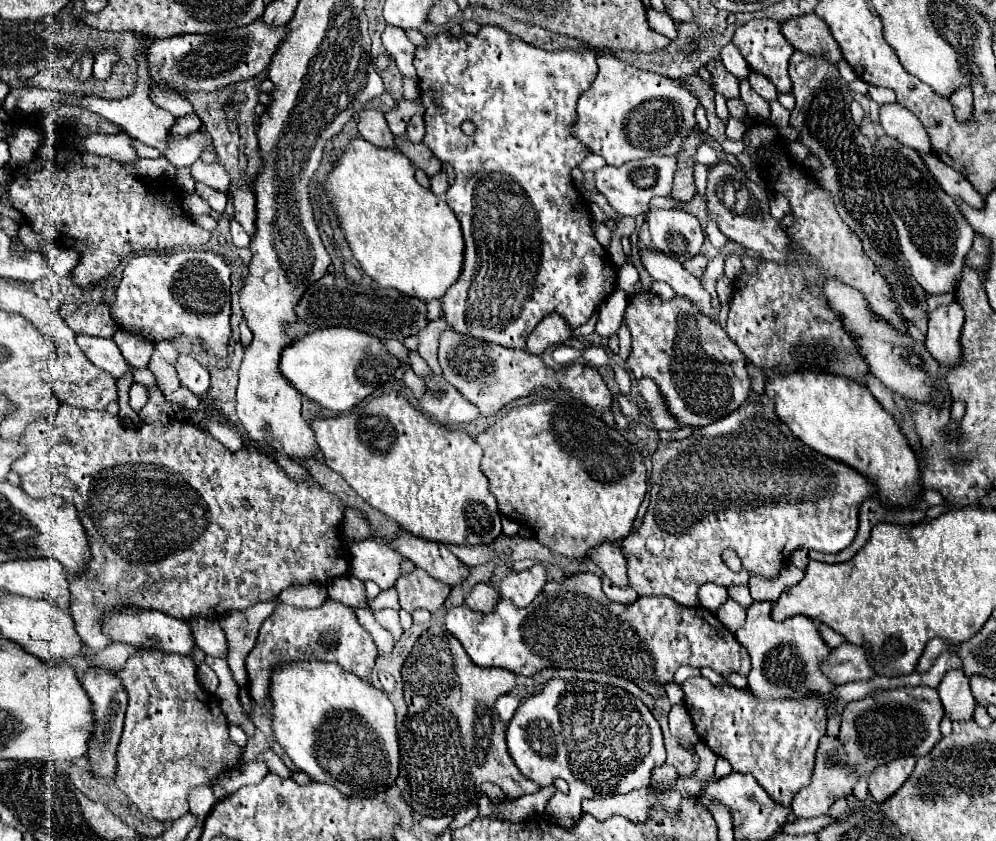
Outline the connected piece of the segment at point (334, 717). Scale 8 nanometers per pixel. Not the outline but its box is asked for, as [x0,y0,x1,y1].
[272,664,400,798]

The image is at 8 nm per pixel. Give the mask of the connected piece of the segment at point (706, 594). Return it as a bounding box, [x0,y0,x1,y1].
[698,584,726,614]

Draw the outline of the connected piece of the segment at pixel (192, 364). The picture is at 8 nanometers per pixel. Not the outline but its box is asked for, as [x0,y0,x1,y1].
[176,354,210,396]

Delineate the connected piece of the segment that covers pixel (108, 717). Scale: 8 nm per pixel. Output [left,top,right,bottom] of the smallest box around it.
[80,672,128,784]

